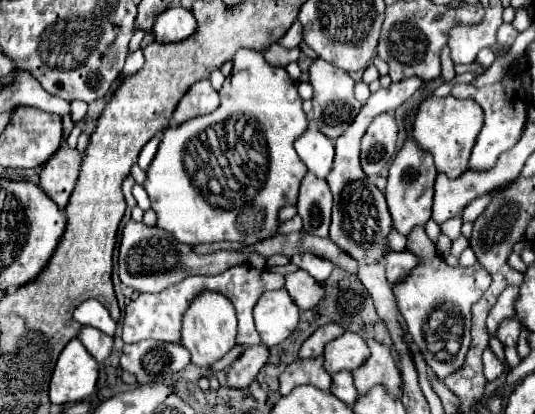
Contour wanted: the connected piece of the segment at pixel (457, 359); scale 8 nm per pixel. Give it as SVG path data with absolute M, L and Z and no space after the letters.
M422 227L410 233L406 249L420 257L420 265L412 269L402 283L394 285L398 309L406 321L412 343L422 349L428 367L438 379L446 379L446 375L458 371L466 359L466 351L470 349L470 309L488 289L490 275L478 263L474 267L448 267Z

